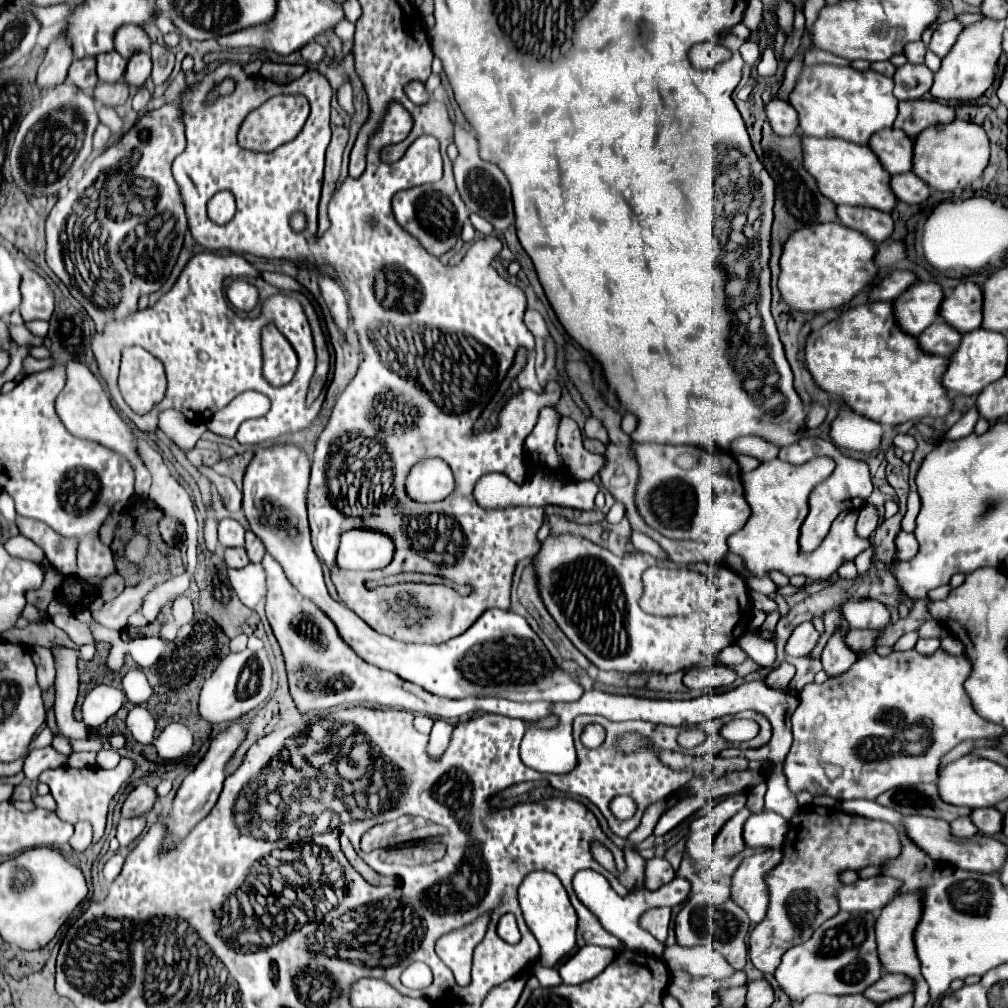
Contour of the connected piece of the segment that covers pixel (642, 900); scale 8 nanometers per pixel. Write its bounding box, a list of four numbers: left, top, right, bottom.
[573,870,689,958]

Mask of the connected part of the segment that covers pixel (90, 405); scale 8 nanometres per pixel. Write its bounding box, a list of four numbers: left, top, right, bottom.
[55,364,151,498]

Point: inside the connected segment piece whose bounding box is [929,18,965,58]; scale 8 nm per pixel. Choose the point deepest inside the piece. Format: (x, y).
(944, 38)

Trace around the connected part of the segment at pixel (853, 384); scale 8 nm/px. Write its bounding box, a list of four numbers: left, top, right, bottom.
[805,302,953,426]

